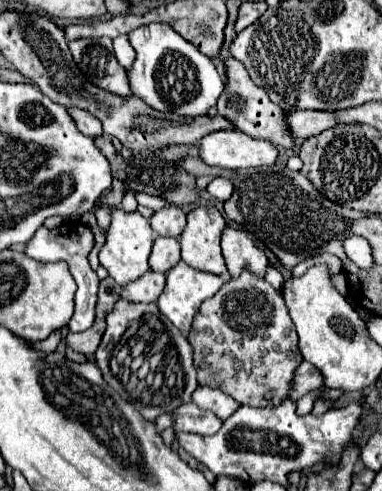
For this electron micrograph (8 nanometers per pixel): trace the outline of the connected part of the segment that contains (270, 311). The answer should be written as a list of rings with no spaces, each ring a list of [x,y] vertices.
[[[244,271],[238,279],[224,283],[212,299],[206,299],[202,303],[200,311],[196,313],[188,341],[194,349],[194,367],[198,371],[198,383],[220,389],[234,397],[240,405],[250,407],[278,405],[282,399],[286,399],[294,369],[302,361],[294,323],[290,321],[282,295],[274,291],[264,279],[256,279],[250,271]]]

